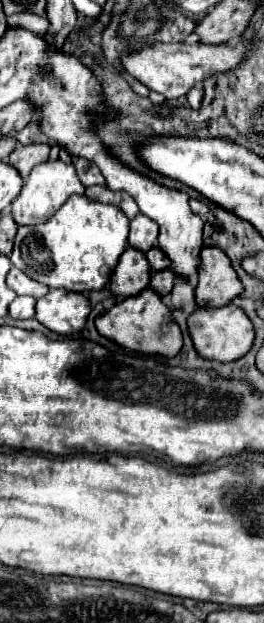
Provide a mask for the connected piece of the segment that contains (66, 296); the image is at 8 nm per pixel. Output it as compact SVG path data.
M52 289L36 303L36 319L58 335L74 335L84 329L90 301L82 293Z

